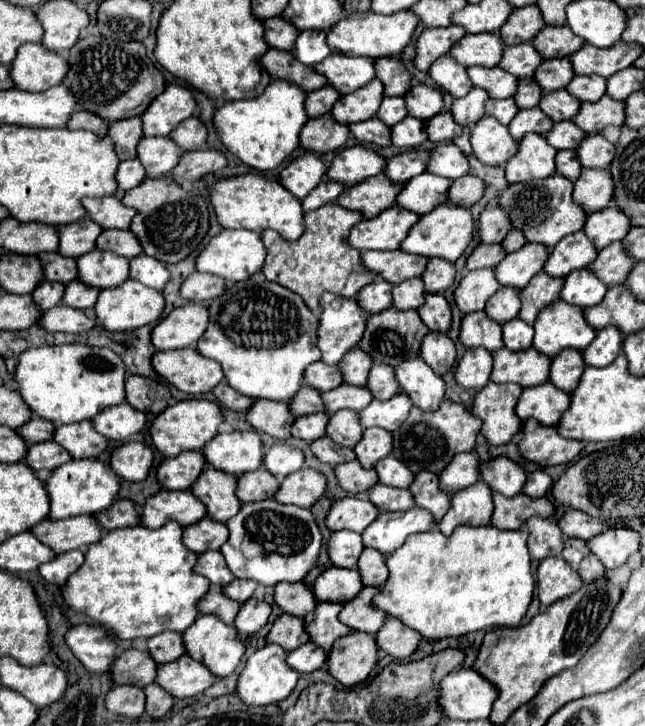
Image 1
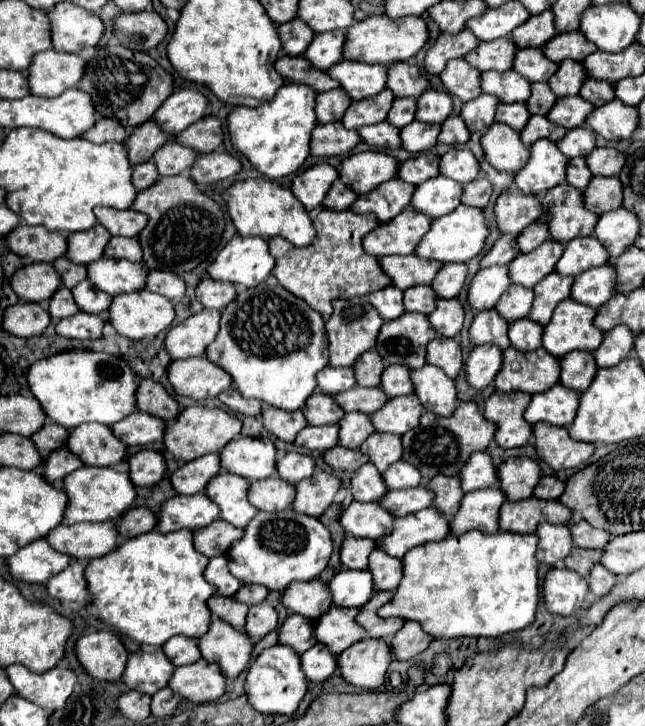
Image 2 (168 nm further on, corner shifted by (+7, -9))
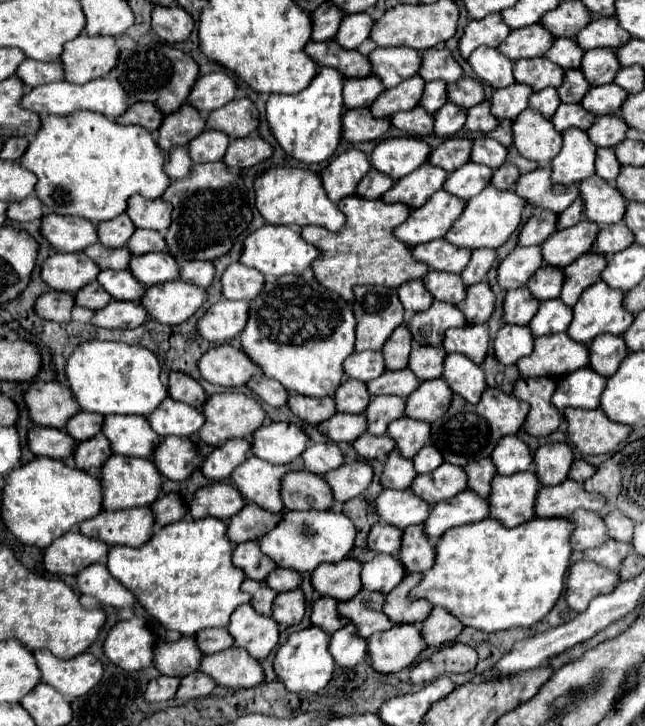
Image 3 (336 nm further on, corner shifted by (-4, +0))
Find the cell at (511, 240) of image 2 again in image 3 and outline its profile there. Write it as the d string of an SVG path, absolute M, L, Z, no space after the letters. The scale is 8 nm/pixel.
M534 211L534 215L524 223L518 235L518 247L532 247L542 245L544 239L554 231L556 213L550 211Z

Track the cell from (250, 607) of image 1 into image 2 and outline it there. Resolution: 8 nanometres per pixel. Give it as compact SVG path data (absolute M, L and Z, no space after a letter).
M267 602L251 606L249 614L247 614L247 624L245 624L245 632L253 638L253 642L261 640L265 634L269 634L271 630L277 628L277 612L273 606L269 606Z

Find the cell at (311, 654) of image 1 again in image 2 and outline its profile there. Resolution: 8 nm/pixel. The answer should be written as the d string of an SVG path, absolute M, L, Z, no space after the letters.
M315 644L301 654L301 664L311 682L323 682L337 670L337 656L333 656L327 646Z

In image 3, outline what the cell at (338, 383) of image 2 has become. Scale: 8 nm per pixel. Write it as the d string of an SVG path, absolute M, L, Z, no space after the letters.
M364 351L364 353L352 353L344 361L344 373L350 379L358 379L362 383L368 383L384 373L384 359L380 351Z

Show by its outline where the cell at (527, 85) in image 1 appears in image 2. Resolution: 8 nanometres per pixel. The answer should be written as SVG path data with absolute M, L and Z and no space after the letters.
M535 82L533 84L533 94L527 100L531 114L543 114L543 116L547 116L555 102L557 102L557 96L553 94L553 90L549 88L547 82Z

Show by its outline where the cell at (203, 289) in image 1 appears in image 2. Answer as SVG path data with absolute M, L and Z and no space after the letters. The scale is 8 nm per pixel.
M205 278L197 286L197 298L199 298L199 302L205 308L223 310L229 302L233 302L235 296L237 296L235 286L233 284L227 284L227 282L217 282L217 280Z

